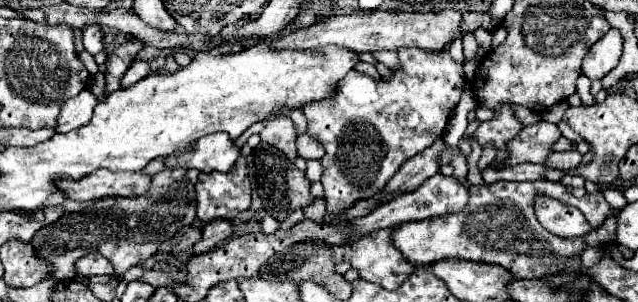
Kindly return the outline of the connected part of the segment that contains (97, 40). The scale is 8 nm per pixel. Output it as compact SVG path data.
M85 25L83 29L83 47L91 55L97 55L103 49L103 31L99 25Z

